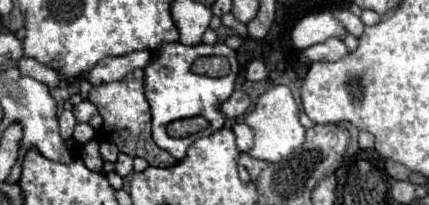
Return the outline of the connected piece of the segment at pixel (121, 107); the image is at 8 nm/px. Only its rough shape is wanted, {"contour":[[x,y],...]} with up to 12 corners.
{"contour":[[143,72],[97,84],[103,138],[151,166],[177,160],[151,138]]}

